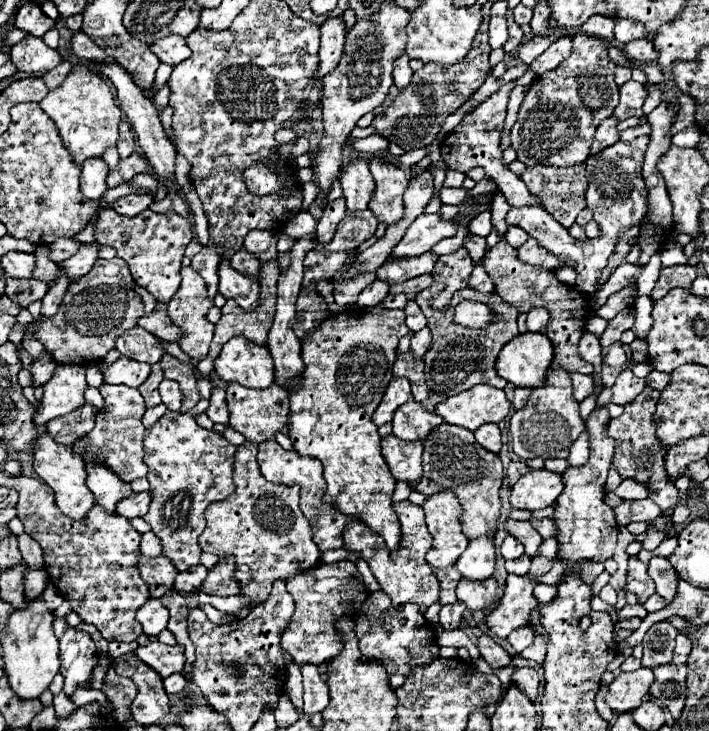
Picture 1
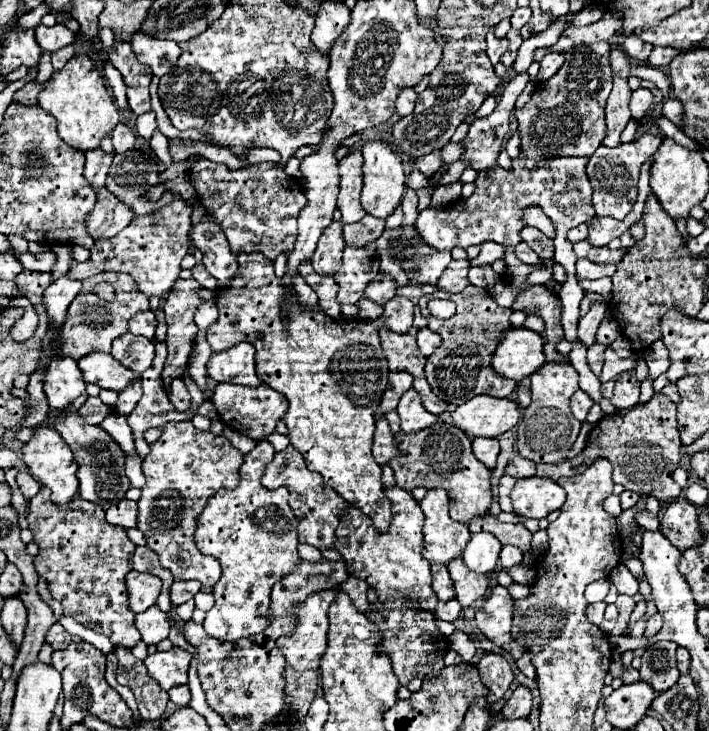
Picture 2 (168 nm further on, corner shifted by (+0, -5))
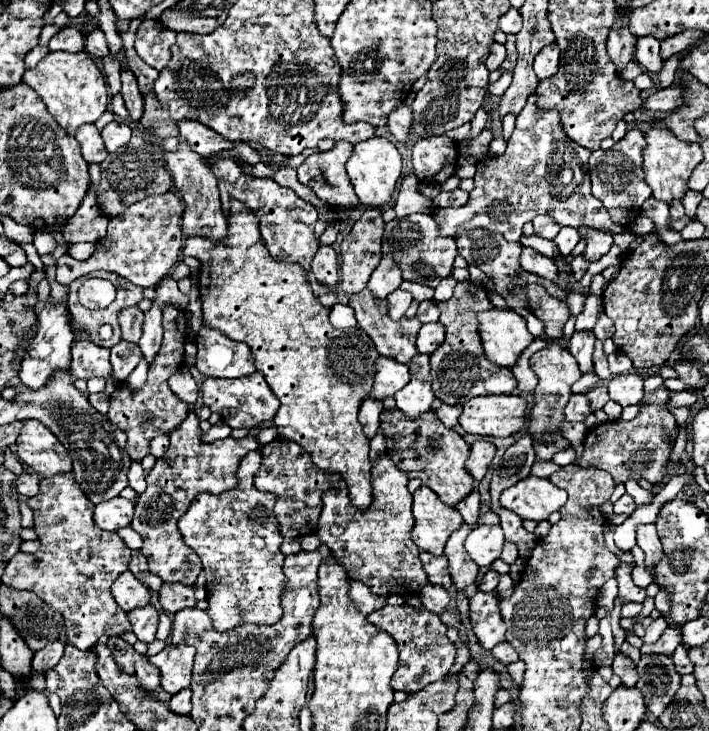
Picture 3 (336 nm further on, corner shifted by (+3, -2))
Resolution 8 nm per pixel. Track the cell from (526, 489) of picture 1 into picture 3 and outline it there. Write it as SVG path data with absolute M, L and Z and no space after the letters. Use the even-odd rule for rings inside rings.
M526 477L520 483L508 487L500 495L500 505L516 513L520 519L544 521L550 513L558 511L566 503L566 491L552 485L548 479Z

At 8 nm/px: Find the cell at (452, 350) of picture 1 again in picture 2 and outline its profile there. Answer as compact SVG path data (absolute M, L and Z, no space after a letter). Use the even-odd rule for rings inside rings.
M469 284L459 294L447 294L443 290L437 290L429 296L421 296L419 308L429 322L429 328L443 338L441 346L427 358L427 366L425 366L427 382L439 400L453 404L453 406L459 406L477 394L489 394L489 396L503 398L503 396L509 396L517 388L517 384L513 380L499 376L491 366L497 344L501 342L503 334L511 328L511 322L509 322L511 312L513 312L511 308L497 306L485 288L477 288L473 284ZM429 298L453 300L457 304L455 316L449 320L433 318L427 312Z

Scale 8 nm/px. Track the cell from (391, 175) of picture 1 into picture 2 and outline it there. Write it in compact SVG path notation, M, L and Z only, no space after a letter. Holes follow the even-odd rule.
M367 142L363 146L363 192L361 192L361 206L365 208L367 214L375 216L375 218L387 218L391 216L403 198L405 192L405 172L403 172L403 164L397 152L393 152L389 148L387 142Z

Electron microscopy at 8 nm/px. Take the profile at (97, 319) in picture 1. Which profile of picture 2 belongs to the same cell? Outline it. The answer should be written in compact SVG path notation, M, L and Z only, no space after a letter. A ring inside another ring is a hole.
M103 272L83 280L83 288L69 304L67 320L59 328L59 356L71 356L73 360L79 360L91 352L111 352L111 342L127 332L129 318L133 318L139 312L145 312L147 308L149 300L137 290L135 280L129 274ZM101 282L109 282L115 288L115 300L105 302L95 292L91 292L91 288L95 288Z

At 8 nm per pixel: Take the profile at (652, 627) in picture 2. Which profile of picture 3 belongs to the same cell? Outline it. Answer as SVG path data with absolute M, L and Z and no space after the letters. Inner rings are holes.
M658 617L656 621L652 621L648 627L646 627L646 635L644 635L644 643L656 643L660 639L660 635L664 633L666 629L666 621L664 617Z

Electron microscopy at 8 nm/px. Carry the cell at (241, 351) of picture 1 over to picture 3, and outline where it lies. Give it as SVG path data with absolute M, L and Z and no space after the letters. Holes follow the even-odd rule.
M202 325L196 347L196 369L206 377L246 377L256 371L250 347L228 339L222 331Z

